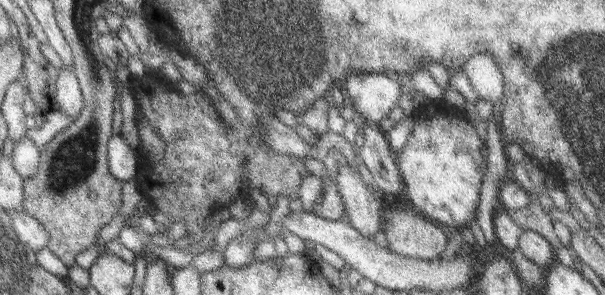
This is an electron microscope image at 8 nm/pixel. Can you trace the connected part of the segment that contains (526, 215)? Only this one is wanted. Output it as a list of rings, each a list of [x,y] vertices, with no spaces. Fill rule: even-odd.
[[[533,200],[529,207],[517,210],[511,210],[502,205],[501,212],[503,211],[511,216],[511,220],[519,229],[539,234],[553,250],[562,247],[552,230],[550,216],[537,201]]]

